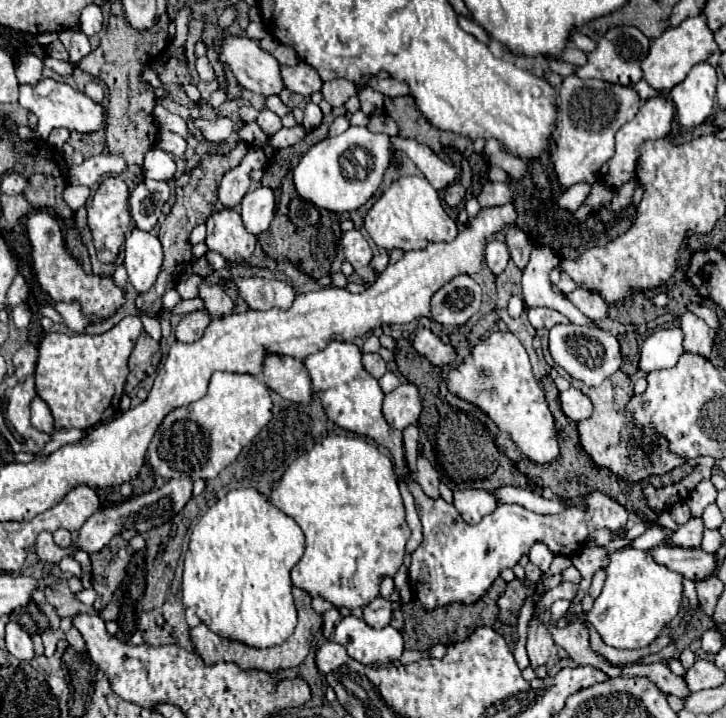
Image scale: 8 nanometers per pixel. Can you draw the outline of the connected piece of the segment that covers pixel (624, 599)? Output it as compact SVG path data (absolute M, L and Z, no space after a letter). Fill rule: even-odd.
M622 548L610 556L606 568L606 584L602 594L596 598L590 612L586 612L588 622L596 628L602 640L614 648L644 648L666 626L680 610L682 600L682 576L670 572L650 560L650 554L636 548Z

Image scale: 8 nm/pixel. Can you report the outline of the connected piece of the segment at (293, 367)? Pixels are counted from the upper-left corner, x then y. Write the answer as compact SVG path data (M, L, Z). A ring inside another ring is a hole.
M266 354L262 364L264 382L282 398L292 402L306 402L312 398L310 374L302 360L280 354Z

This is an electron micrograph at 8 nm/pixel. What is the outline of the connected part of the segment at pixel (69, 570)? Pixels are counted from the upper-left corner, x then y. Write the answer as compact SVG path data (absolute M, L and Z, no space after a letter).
M70 556L60 562L60 568L62 568L62 572L66 572L68 576L80 576L80 572L82 572L80 564L78 564L74 558L70 558Z

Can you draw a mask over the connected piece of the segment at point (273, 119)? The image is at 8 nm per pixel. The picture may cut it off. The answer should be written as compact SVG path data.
M264 108L264 110L260 112L260 116L258 116L256 122L258 122L258 126L260 126L266 134L274 134L274 132L278 132L278 130L282 128L280 116L274 114L274 112L268 110L268 108Z

